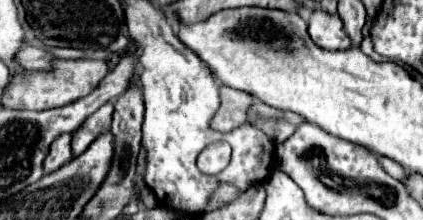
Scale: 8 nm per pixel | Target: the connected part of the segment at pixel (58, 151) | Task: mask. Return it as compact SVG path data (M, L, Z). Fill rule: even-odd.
M61 135L53 145L51 151L43 163L43 173L53 173L55 169L63 167L71 159L71 135Z

